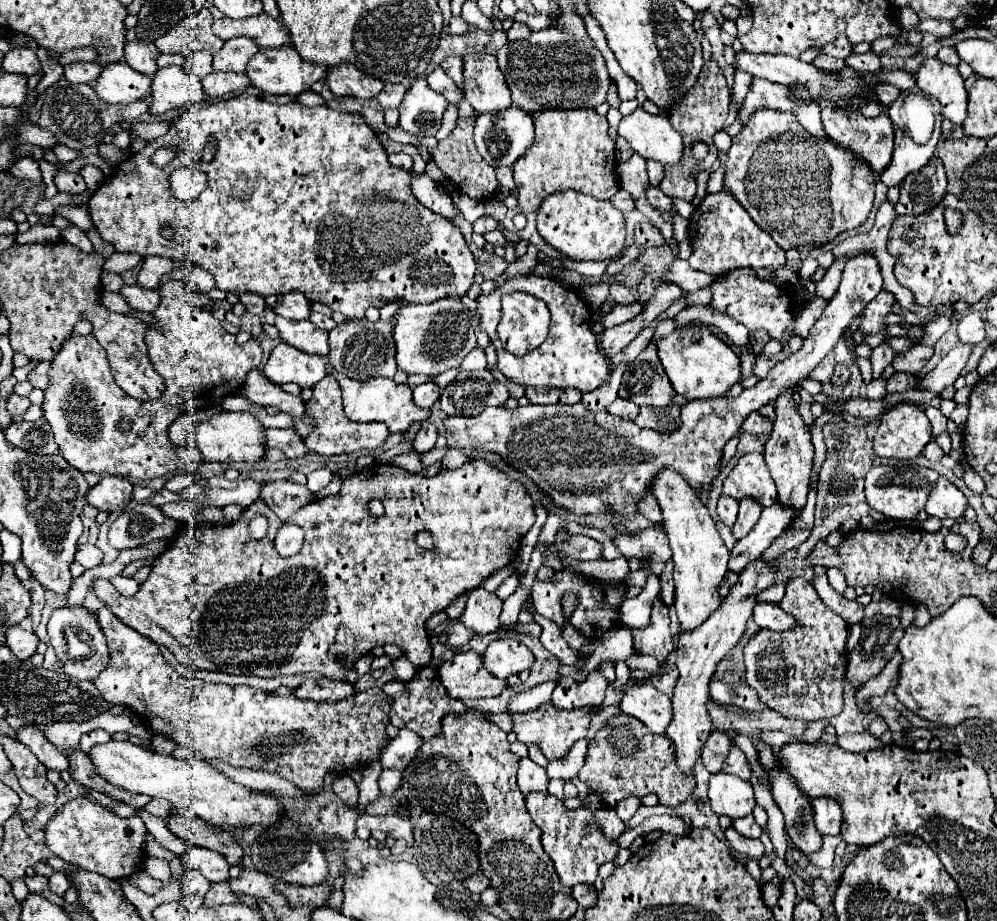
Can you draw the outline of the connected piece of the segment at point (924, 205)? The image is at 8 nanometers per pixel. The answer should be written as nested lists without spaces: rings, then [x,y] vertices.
[[[934,155],[924,169],[908,175],[900,185],[900,199],[894,205],[896,215],[926,213],[944,199],[944,191],[946,191],[944,165]]]

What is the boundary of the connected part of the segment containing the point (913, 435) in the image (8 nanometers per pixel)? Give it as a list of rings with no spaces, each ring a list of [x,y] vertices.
[[[898,403],[882,417],[874,435],[874,451],[878,457],[914,459],[932,441],[930,421],[916,403]]]

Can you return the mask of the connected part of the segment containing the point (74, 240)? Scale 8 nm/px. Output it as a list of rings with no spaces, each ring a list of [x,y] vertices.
[[[70,226],[60,231],[61,237],[73,244],[74,246],[78,247],[80,250],[86,253],[94,252],[94,247],[90,240],[87,238],[87,235],[84,231],[79,229],[77,226]]]

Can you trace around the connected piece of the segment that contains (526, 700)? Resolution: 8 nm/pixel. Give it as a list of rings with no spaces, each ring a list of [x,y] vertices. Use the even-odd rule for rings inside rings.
[[[546,681],[538,687],[532,687],[524,693],[518,693],[514,697],[510,697],[510,703],[508,703],[508,713],[518,713],[518,711],[534,711],[534,707],[538,705],[544,705],[550,701],[550,695],[556,687],[556,681]]]

